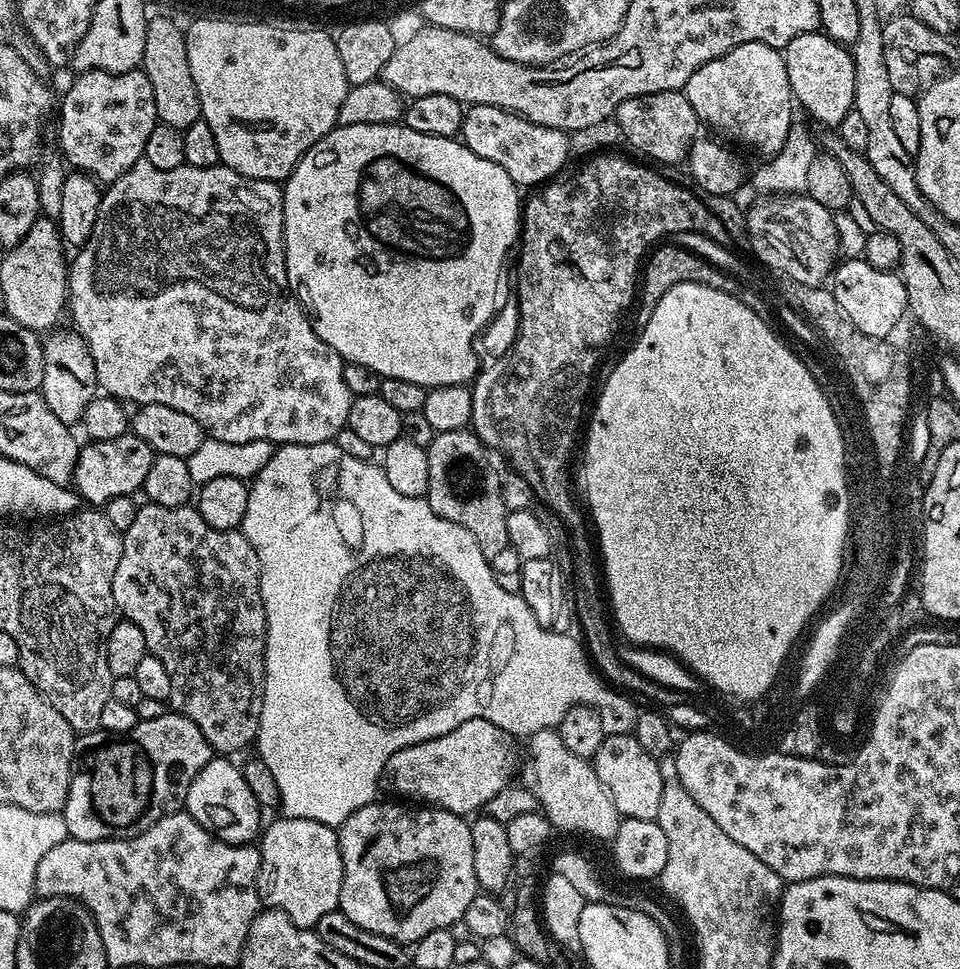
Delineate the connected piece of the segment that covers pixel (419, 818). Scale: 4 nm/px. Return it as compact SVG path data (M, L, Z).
M373 802L362 806L350 818L346 818L343 824L339 825L340 849L342 850L342 894L340 895L339 911L354 922L354 926L362 926L362 930L370 930L374 934L382 934L391 940L397 940L398 943L405 946L412 946L431 931L451 929L454 922L464 919L467 907L478 894L478 885L476 883L474 872L474 840L471 838L471 823L465 817L457 812L448 812L445 808L433 808L431 806L412 806L416 808L407 808L407 803L396 802L400 804L380 804Z

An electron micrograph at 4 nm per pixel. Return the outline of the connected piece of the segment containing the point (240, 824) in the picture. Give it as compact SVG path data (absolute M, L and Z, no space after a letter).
M213 758L206 762L206 766L202 766L202 770L198 770L194 782L190 782L190 790L184 799L184 808L188 815L194 818L194 822L198 822L206 830L210 830L210 834L214 834L220 840L224 840L228 844L251 845L262 832L260 804L256 801L255 790L248 785L247 778L240 773L239 766L231 764L228 760L231 759Z

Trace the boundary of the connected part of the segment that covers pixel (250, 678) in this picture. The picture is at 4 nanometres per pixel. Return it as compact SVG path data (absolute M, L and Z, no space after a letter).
M147 502L141 503L137 507L134 522L131 523L129 529L122 532L122 539L124 541L122 554L118 558L118 570L114 570L114 582L112 583L116 611L123 619L129 620L142 630L148 652L158 657L162 666L166 666L166 670L170 673L170 698L167 703L180 715L190 718L190 722L194 722L194 726L198 726L198 730L202 730L213 753L232 754L228 752L240 752L247 744L249 747L258 734L262 714L264 647L266 646L266 610L262 606L260 567L258 566L258 554L254 554L254 546L250 546L243 531L214 530L214 526L207 524L195 507L167 508Z

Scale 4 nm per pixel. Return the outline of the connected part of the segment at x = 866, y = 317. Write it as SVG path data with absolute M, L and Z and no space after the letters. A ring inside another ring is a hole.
M863 258L841 261L833 271L832 291L840 306L854 318L852 324L871 337L885 339L897 329L899 321L907 313L908 295L905 284L897 273L875 270Z

